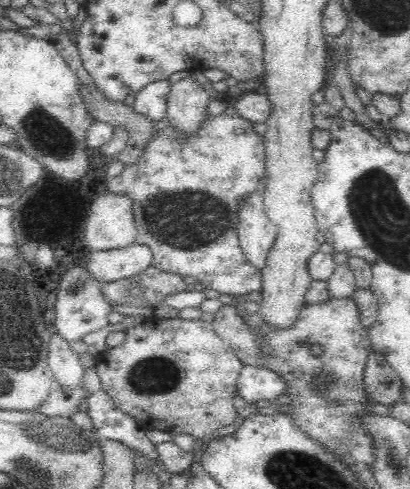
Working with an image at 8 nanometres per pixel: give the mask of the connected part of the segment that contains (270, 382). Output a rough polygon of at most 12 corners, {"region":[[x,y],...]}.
{"region":[[244,364],[237,387],[245,402],[260,405],[280,396],[282,378]]}

